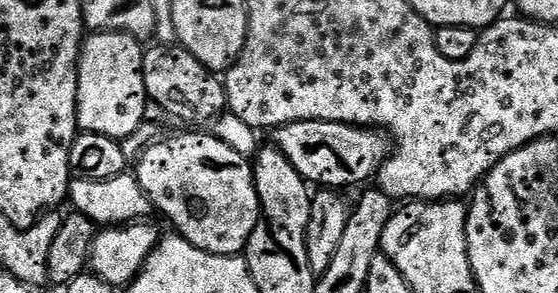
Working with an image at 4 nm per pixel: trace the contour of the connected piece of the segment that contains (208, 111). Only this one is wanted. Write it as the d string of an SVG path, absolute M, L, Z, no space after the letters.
M153 45L153 48L145 51L143 85L148 102L163 105L174 120L186 119L189 125L208 124L227 107L224 82L180 45Z

